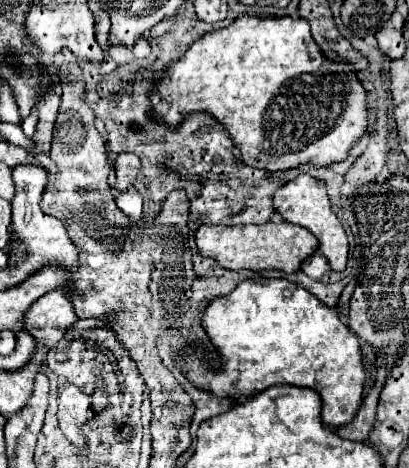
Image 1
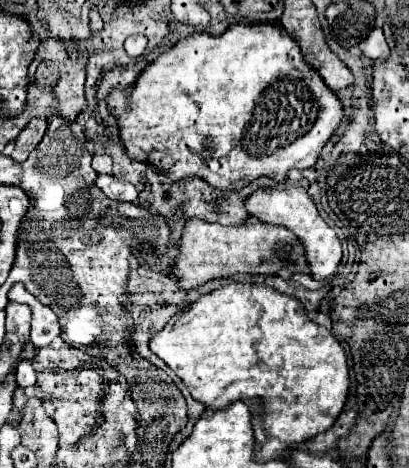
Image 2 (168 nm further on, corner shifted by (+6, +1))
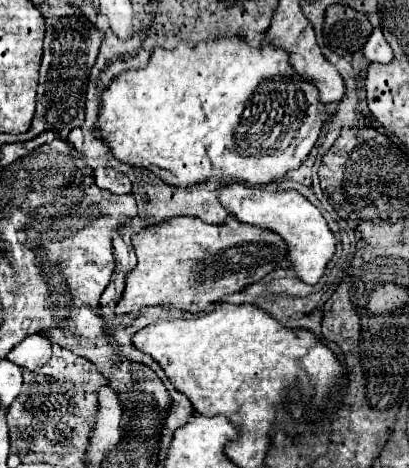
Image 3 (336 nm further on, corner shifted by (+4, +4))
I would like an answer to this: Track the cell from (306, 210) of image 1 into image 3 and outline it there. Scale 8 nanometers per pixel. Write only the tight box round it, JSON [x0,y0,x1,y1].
[219,183,337,285]

